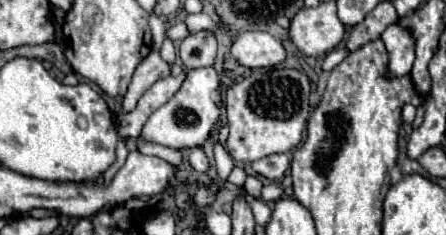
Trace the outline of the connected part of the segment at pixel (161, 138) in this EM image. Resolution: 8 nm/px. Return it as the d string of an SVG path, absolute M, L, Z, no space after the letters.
M195 68L193 72L187 72L181 88L173 94L173 98L149 116L141 134L137 138L127 138L125 142L127 150L135 150L139 142L155 142L169 148L203 146L219 114L221 114L219 74L215 72L215 68Z

